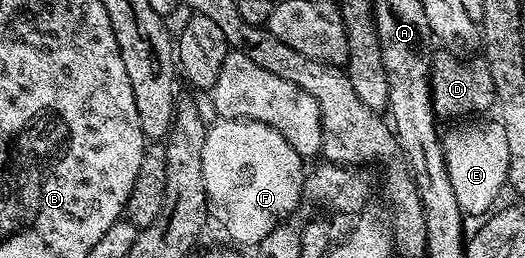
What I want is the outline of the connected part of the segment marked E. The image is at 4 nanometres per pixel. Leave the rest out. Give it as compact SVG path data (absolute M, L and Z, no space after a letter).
M461 126L450 127L453 129L443 136L447 178L451 180L451 190L455 192L455 202L459 202L462 213L481 218L498 203L496 200L501 196L501 187L506 187L509 178L507 133L500 126L457 127Z

